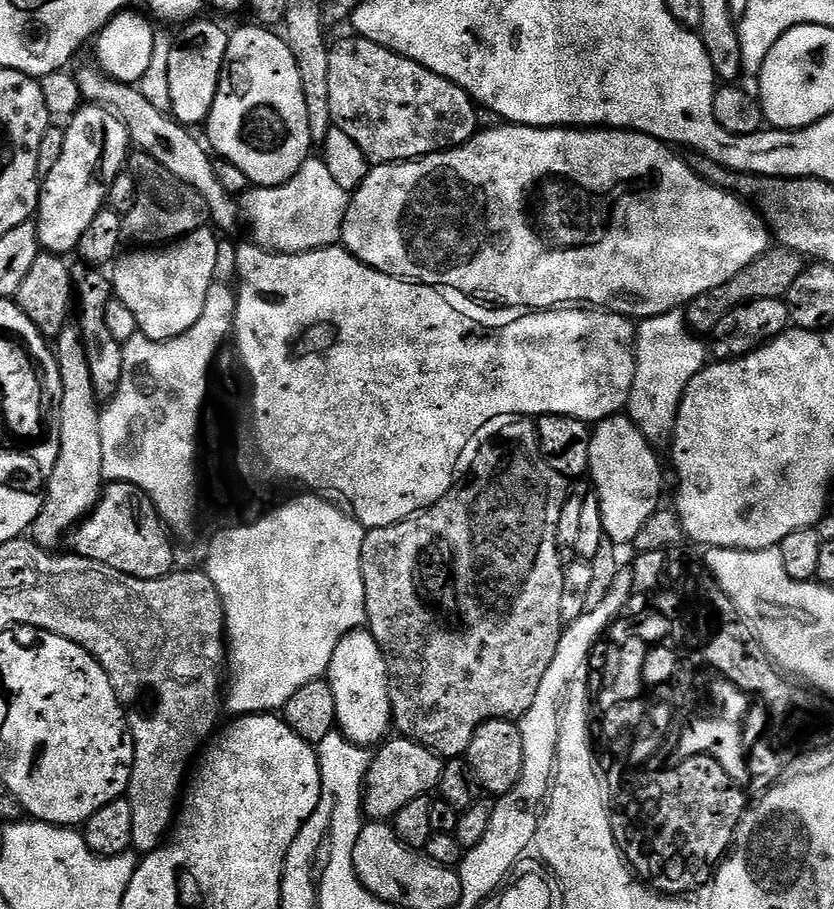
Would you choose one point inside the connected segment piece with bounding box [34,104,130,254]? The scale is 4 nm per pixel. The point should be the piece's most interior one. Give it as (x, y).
(97, 147)

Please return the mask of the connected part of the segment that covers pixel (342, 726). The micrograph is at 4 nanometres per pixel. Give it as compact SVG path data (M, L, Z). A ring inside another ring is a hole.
M357 630L346 634L342 642L338 642L338 650L334 650L334 658L328 667L326 679L334 690L334 706L339 731L344 733L347 740L355 744L379 745L389 735L394 721L388 689L386 658L371 632Z

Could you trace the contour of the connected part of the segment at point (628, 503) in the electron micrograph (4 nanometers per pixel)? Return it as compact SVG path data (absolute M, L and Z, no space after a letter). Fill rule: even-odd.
M617 414L607 416L605 420L599 421L592 428L592 445L590 446L590 462L588 472L592 480L596 483L595 495L599 496L602 502L602 522L604 523L604 535L617 546L626 545L632 542L638 534L641 526L658 509L656 499L660 496L660 484L656 479L660 476L660 460L652 453L653 445L641 432L636 429L636 425L628 419L627 415Z

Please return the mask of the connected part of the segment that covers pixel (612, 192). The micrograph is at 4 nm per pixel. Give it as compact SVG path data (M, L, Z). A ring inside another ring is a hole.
M500 122L497 125L497 128L488 128L485 132L484 129L477 131L476 135L471 136L466 143L460 144L456 148L447 148L445 152L431 152L428 156L421 156L419 160L404 160L401 164L375 165L369 171L366 182L362 182L360 189L351 193L348 208L345 211L343 247L347 248L352 255L358 257L366 266L370 266L382 274L396 276L399 280L411 280L413 284L429 284L431 288L447 290L449 293L461 292L464 296L473 296L476 300L485 300L486 303L497 304L500 308L547 310L561 306L576 306L581 302L587 302L597 309L619 312L621 316L629 318L647 318L683 309L694 298L698 298L698 294L706 294L706 290L714 290L714 286L722 286L722 282L730 282L730 278L734 278L734 274L738 274L738 270L746 270L746 266L750 266L750 262L754 262L754 258L758 258L763 252L767 252L770 247L770 229L751 203L745 202L735 192L726 192L717 184L712 184L709 180L703 180L691 163L687 164L682 157L675 156L672 153L675 151L669 145L663 144L661 140L655 140L652 136L647 136L641 132L627 130L577 130L572 126L531 128L525 124L509 124L507 122Z

